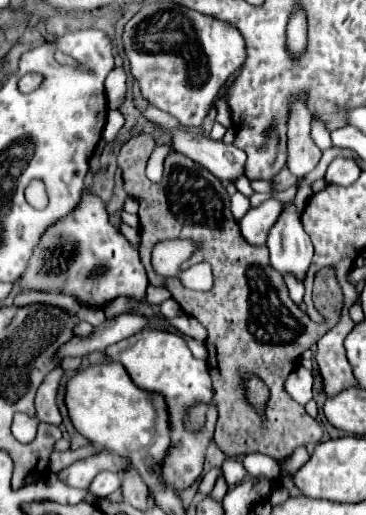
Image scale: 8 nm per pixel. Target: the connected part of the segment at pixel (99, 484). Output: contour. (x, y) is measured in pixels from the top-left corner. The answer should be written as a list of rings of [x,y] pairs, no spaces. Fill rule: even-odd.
[[[101,471],[95,475],[95,479],[91,481],[91,493],[95,497],[107,497],[109,493],[117,491],[121,487],[121,477],[115,475],[115,473],[109,473],[109,471]]]

